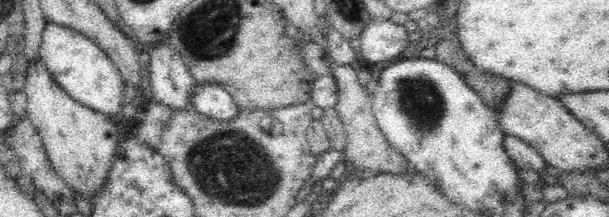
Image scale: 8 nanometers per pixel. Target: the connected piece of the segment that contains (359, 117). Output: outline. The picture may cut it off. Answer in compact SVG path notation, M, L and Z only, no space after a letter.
M359 63L352 65L335 64L331 68L331 75L337 86L338 100L334 109L344 126L346 134L346 146L343 155L344 162L350 166L351 171L361 175L386 174L409 174L408 160L397 149L391 146L387 137L381 132L372 111L372 96L357 79Z

